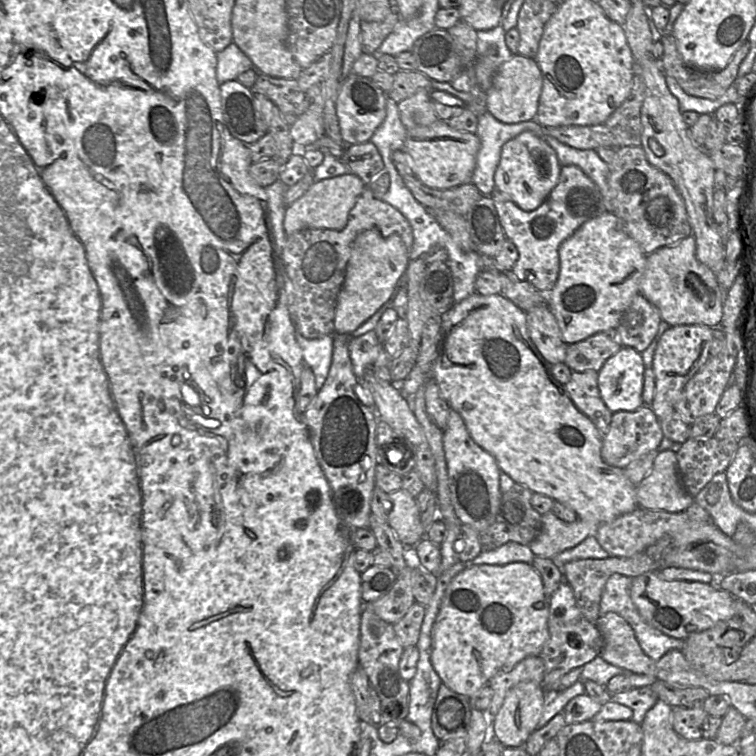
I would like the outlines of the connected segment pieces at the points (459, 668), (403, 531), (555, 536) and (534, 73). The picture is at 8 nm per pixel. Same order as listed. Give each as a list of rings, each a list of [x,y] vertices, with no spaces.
[[[513,562],[505,565],[480,564],[467,566],[448,585],[439,613],[432,628],[431,663],[442,683],[452,691],[471,698],[498,674],[511,671],[520,661],[529,656],[539,656],[547,639],[547,624],[550,612],[549,597],[545,594],[542,578],[532,564]]]
[[[404,489],[388,494],[388,498],[388,524],[404,546],[414,548],[427,532],[420,521],[416,499]]]
[[[549,511],[541,516],[541,530],[529,547],[536,557],[551,559],[555,555],[573,548],[588,536],[595,536],[601,524],[577,519],[565,522]]]
[[[514,54],[510,60],[501,64],[497,70],[492,85],[485,94],[486,110],[498,121],[505,124],[536,119],[542,85],[543,76],[536,60]]]

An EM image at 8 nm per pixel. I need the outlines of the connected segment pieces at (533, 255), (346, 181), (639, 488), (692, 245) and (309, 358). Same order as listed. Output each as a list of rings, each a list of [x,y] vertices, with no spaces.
[[[575,165],[561,167],[557,185],[550,192],[548,198],[533,211],[522,210],[498,191],[495,191],[491,197],[506,238],[511,240],[518,249],[519,257],[512,269],[513,273],[519,280],[529,282],[540,292],[550,292],[557,282],[560,272],[559,248],[561,244],[585,222],[607,211],[597,185],[582,169]]]
[[[353,173],[314,181],[308,191],[286,207],[283,228],[286,235],[303,229],[343,230],[351,209],[366,185]]]
[[[673,450],[657,453],[653,467],[636,486],[638,507],[670,513],[686,511],[694,498],[683,487]]]
[[[692,234],[649,254],[640,282],[640,293],[656,307],[662,320],[670,326],[718,326],[727,291],[722,289],[713,271],[697,259],[696,240]]]
[[[295,327],[295,339],[301,349],[303,366],[308,366],[312,370],[319,390],[329,373],[333,354],[333,335],[307,339]]]

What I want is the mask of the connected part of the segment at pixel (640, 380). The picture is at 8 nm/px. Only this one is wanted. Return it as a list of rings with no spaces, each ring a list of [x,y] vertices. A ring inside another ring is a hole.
[[[625,346],[604,363],[598,372],[598,389],[612,413],[634,412],[645,405],[642,399],[645,368],[641,353]]]

